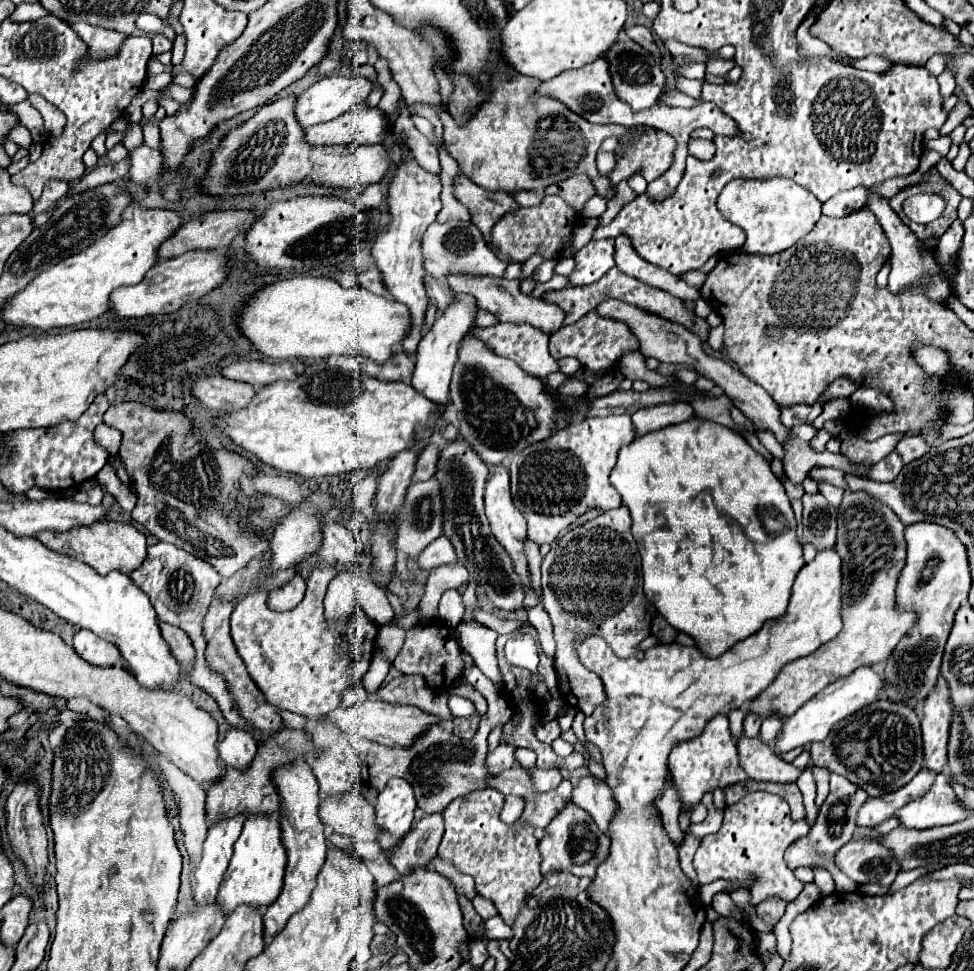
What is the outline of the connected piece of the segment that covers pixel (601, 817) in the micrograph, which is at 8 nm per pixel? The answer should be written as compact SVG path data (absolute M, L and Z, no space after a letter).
M591 775L591 783L589 783L589 777L583 777L581 783L573 787L573 803L585 809L601 831L609 833L607 825L613 819L617 805L613 801L611 789L603 781Z

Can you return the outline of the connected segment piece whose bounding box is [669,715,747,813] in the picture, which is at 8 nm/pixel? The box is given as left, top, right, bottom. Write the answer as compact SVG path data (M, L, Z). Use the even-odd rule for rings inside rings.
M717 715L705 725L703 735L673 747L669 755L669 773L681 801L681 811L687 811L687 813L693 811L693 807L703 799L705 793L711 793L715 789L725 789L729 785L745 781L747 775L739 765L737 745L729 733L727 717Z

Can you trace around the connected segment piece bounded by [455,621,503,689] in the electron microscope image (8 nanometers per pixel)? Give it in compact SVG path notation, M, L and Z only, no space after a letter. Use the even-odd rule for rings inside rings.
M477 621L461 623L455 633L459 637L463 651L473 657L473 661L481 669L481 673L491 679L498 689L501 689L502 676L498 668L495 650L498 634L485 625L479 625Z

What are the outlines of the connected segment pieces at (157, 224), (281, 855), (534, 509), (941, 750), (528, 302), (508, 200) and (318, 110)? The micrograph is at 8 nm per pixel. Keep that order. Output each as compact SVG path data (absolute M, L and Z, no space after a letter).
M137 207L133 219L119 223L85 251L69 255L51 269L39 273L23 291L15 293L1 307L5 325L29 325L37 329L67 327L91 321L109 311L109 295L121 285L135 285L157 263L159 245L183 223L179 213L167 209Z
M273 813L269 817L251 815L245 821L243 833L235 843L233 857L229 861L227 873L221 881L219 895L215 901L217 907L227 917L239 905L255 905L259 909L271 905L283 889L285 863L287 863L287 853L285 853L285 847L281 843L281 813Z
M629 415L587 417L517 453L509 465L511 495L515 507L527 519L527 537L537 545L553 543L587 509L609 511L619 507L621 495L609 483L609 475L617 463L619 449L635 437L637 431Z
M943 677L925 701L925 717L921 721L923 733L923 767L941 773L947 765L947 739L949 723L953 717L953 705L949 703L949 691Z
M447 275L447 285L453 293L465 293L475 297L475 303L479 309L485 309L493 313L499 321L509 323L529 323L537 329L545 331L547 335L555 333L563 325L563 311L555 307L553 303L545 303L543 299L533 299L531 295L523 295L519 291L519 279L507 281L507 279L495 279L489 275Z
M465 175L457 177L457 183L453 185L453 189L455 189L455 197L469 209L471 221L479 227L479 231L487 239L487 245L493 249L491 227L503 215L517 211L519 203L511 195L505 195L501 191L497 191L497 193L483 191L483 187L471 183L471 179L467 179Z
M331 75L323 77L307 91L303 91L295 101L295 119L303 125L317 125L339 117L341 113L353 109L367 99L373 89L371 81L359 77Z

